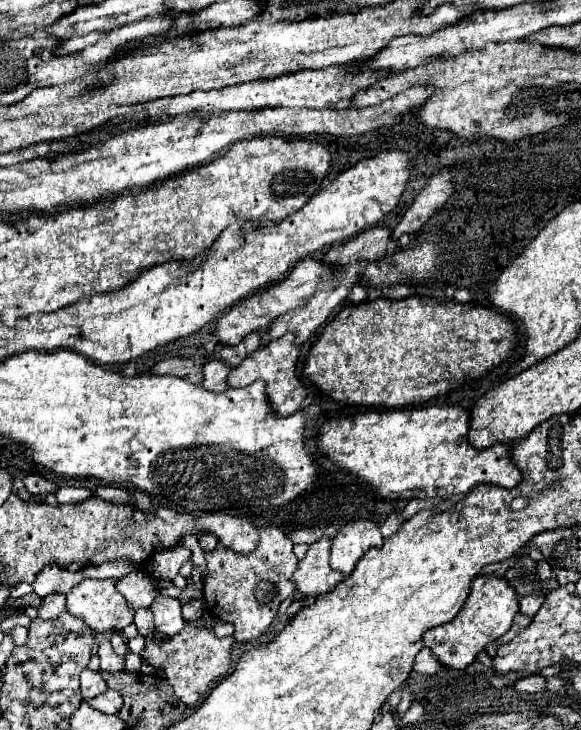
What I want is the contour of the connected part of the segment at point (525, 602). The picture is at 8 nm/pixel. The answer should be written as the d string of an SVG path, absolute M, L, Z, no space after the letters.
M536 594L536 596L522 596L520 598L520 612L522 614L528 614L528 616L534 616L540 606L544 602L544 594Z

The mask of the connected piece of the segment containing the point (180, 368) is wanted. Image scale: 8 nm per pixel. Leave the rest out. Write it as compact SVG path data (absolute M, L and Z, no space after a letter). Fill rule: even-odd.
M190 358L162 360L152 368L152 374L174 374L174 376L180 376L180 378L188 378L192 384L202 382L202 370Z

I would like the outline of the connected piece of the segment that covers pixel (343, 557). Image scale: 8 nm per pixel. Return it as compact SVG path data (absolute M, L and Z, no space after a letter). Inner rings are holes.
M364 518L364 520L348 522L332 538L330 566L334 566L334 570L342 570L344 574L350 574L368 548L382 544L384 538L374 520Z

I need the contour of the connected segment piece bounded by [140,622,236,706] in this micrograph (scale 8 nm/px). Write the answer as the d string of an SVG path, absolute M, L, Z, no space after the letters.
M190 622L186 624L178 634L168 636L158 630L150 632L146 636L146 646L140 652L140 658L148 664L160 664L164 668L168 682L174 688L174 694L186 704L186 706L198 706L206 694L210 692L214 680L220 680L228 674L232 658L232 646L236 644L234 636L218 638L214 630L204 622Z

